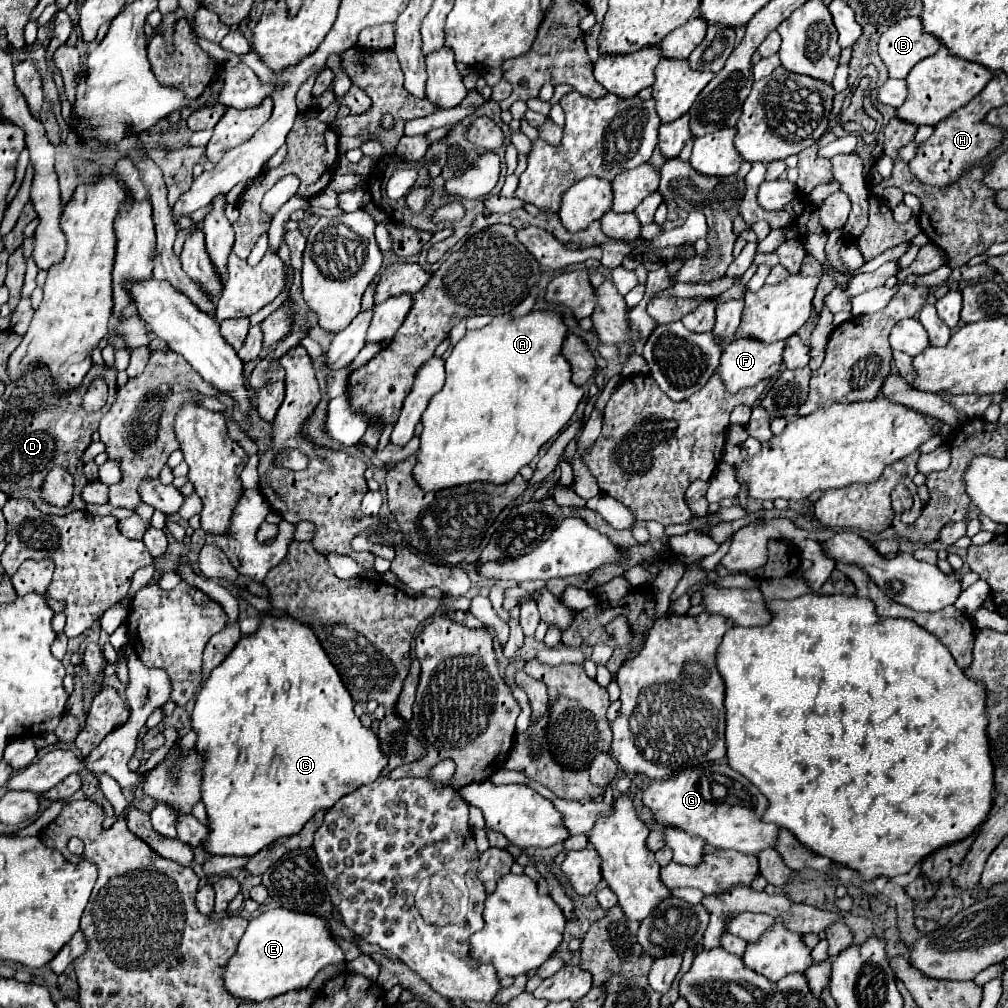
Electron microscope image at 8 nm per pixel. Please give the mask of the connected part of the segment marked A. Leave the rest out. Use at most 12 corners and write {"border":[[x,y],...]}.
{"border":[[561,312],[495,316],[445,360],[413,476],[505,484],[583,398]]}

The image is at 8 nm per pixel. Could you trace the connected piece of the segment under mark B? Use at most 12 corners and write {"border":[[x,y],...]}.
{"border":[[917,16],[899,20],[879,38],[889,78],[905,78],[941,42]]}

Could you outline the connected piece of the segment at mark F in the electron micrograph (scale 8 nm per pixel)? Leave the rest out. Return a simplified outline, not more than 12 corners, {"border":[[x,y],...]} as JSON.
{"border":[[739,336],[719,364],[727,390],[773,376],[785,340],[761,344]]}

